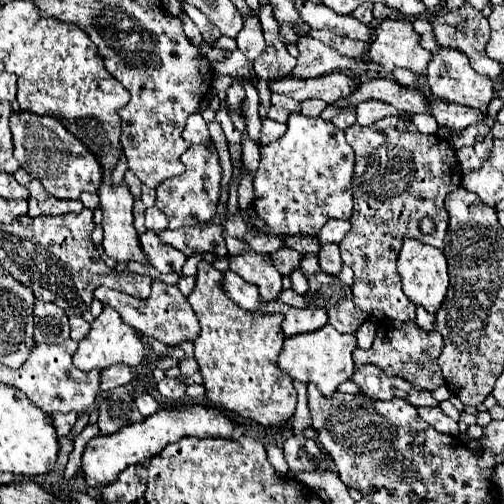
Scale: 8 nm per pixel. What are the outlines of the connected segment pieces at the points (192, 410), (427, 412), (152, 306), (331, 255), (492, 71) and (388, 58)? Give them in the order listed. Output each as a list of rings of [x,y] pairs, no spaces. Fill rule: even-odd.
[[[185,405],[181,409],[165,409],[161,407],[155,415],[147,417],[143,423],[133,423],[117,431],[115,435],[99,435],[91,439],[83,451],[83,465],[81,473],[89,487],[101,487],[107,483],[113,483],[119,475],[119,471],[127,469],[135,463],[145,463],[149,457],[155,457],[167,443],[175,443],[185,435],[195,437],[225,437],[225,439],[237,439],[245,435],[243,425],[233,425],[223,411],[211,409],[211,407],[199,407],[199,405]]]
[[[421,407],[417,409],[419,417],[423,421],[427,421],[429,425],[433,425],[439,433],[447,433],[447,435],[459,435],[459,427],[457,427],[457,419],[447,417],[439,407]]]
[[[153,279],[151,285],[151,297],[147,301],[129,297],[121,291],[113,291],[109,287],[99,287],[94,292],[95,299],[99,299],[103,305],[113,307],[121,319],[131,325],[133,329],[137,329],[141,335],[145,337],[153,337],[157,341],[163,341],[167,345],[181,345],[185,341],[195,341],[199,335],[199,321],[191,309],[191,305],[187,303],[187,297],[179,291],[177,285],[167,285],[159,279]]]
[[[321,245],[321,253],[319,253],[319,267],[321,271],[327,271],[331,275],[339,275],[343,269],[343,261],[339,255],[339,247],[337,245]]]
[[[469,3],[461,5],[457,11],[449,11],[449,9],[441,7],[435,11],[435,15],[431,15],[429,21],[431,21],[433,35],[435,35],[435,41],[439,43],[439,47],[451,47],[451,49],[459,49],[461,53],[465,53],[471,61],[471,67],[479,75],[485,75],[489,79],[495,79],[501,75],[503,67],[497,61],[489,59],[485,53],[485,45],[489,41],[489,23],[481,11],[475,11]]]
[[[385,19],[377,27],[377,39],[369,47],[369,59],[379,65],[383,73],[403,67],[415,75],[423,75],[431,53],[421,47],[419,33],[413,31],[411,21]]]

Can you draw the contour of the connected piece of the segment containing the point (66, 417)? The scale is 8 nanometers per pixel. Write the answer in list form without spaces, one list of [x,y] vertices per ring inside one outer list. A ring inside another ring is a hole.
[[[55,413],[53,421],[55,421],[57,435],[65,437],[71,431],[71,427],[75,425],[75,419],[77,419],[77,413]]]

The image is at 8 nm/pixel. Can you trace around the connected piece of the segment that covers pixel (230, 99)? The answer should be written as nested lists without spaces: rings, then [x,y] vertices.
[[[233,81],[233,85],[231,85],[229,91],[227,91],[227,103],[229,103],[229,107],[239,111],[243,99],[245,99],[245,89],[243,89],[243,85],[241,85],[239,81]]]

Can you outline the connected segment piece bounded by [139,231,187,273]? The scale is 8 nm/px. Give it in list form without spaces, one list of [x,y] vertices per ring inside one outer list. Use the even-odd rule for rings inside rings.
[[[145,231],[139,235],[139,243],[143,245],[143,253],[147,255],[149,263],[159,273],[181,273],[187,257],[171,245],[165,245],[155,231]]]

